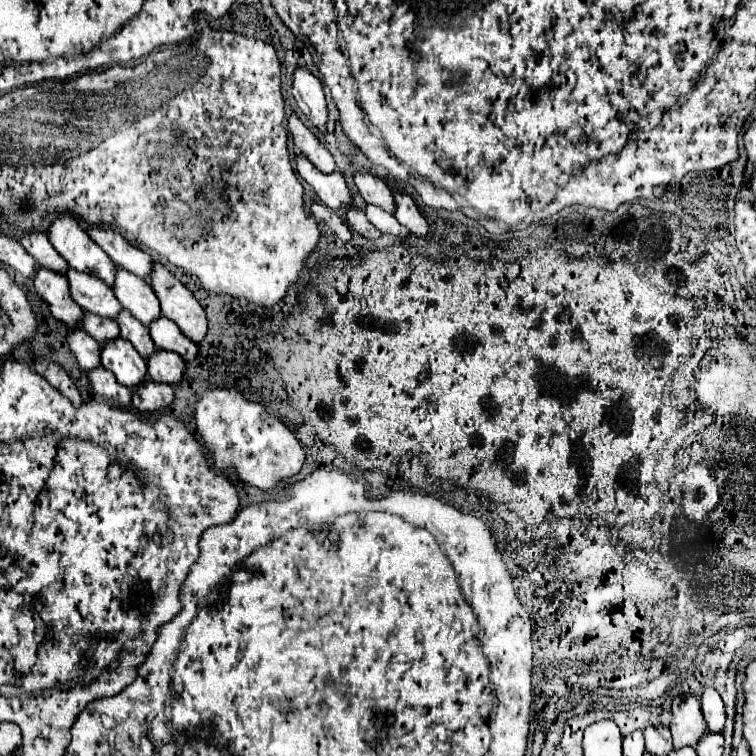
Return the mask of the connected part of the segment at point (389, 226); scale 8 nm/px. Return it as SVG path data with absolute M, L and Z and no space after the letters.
M367 206L365 214L367 214L369 222L371 222L377 230L381 230L383 234L403 236L403 238L405 238L405 236L409 236L409 234L407 234L407 228L403 228L403 226L395 220L395 216L393 216L393 214L381 212L381 208L379 208L379 206Z

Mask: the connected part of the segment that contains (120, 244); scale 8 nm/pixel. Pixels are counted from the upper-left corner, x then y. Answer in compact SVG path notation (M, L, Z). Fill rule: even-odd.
M91 228L89 234L111 256L111 260L115 260L117 266L133 272L135 276L139 276L145 282L151 282L153 258L147 252L143 252L141 248L135 248L119 232L113 232L113 230Z

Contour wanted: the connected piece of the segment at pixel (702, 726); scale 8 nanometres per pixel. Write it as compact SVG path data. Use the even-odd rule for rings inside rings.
M677 696L671 708L671 734L675 748L697 746L707 734L707 724L703 720L699 700L695 696Z

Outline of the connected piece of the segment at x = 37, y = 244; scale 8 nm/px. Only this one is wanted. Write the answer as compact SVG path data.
M41 232L27 234L27 236L21 238L21 244L39 262L39 266L49 268L49 270L59 272L59 274L67 272L67 268L69 268L67 260L63 260L61 256L57 256L55 248L51 246L51 242L49 242L49 238L45 234L41 234Z

